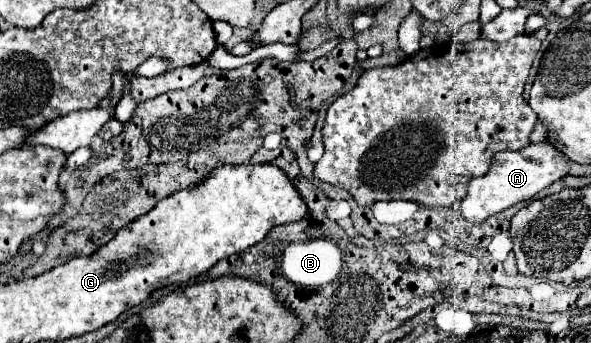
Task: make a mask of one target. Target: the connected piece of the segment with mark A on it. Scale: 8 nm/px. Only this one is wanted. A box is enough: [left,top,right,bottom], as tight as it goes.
[459,141,567,223]

